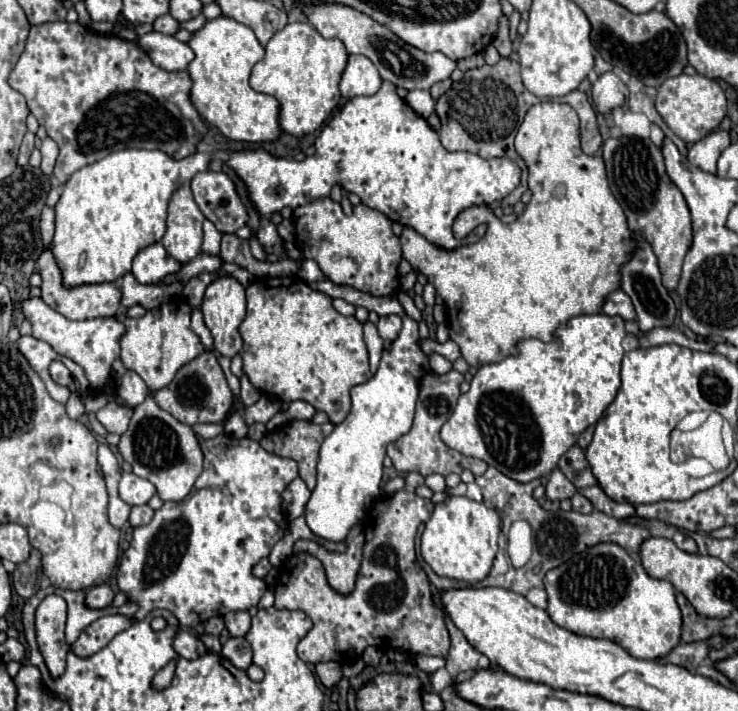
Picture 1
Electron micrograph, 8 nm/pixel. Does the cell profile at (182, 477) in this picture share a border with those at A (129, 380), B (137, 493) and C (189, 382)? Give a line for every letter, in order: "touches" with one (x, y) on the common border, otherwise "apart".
A: touches (142, 402)
B: touches (147, 480)
C: touches (169, 412)

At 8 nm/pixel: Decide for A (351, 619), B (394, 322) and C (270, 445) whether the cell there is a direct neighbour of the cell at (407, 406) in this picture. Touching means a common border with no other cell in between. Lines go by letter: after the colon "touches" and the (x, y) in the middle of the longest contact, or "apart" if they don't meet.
A: touches (373, 505)
B: touches (401, 323)
C: touches (318, 457)

